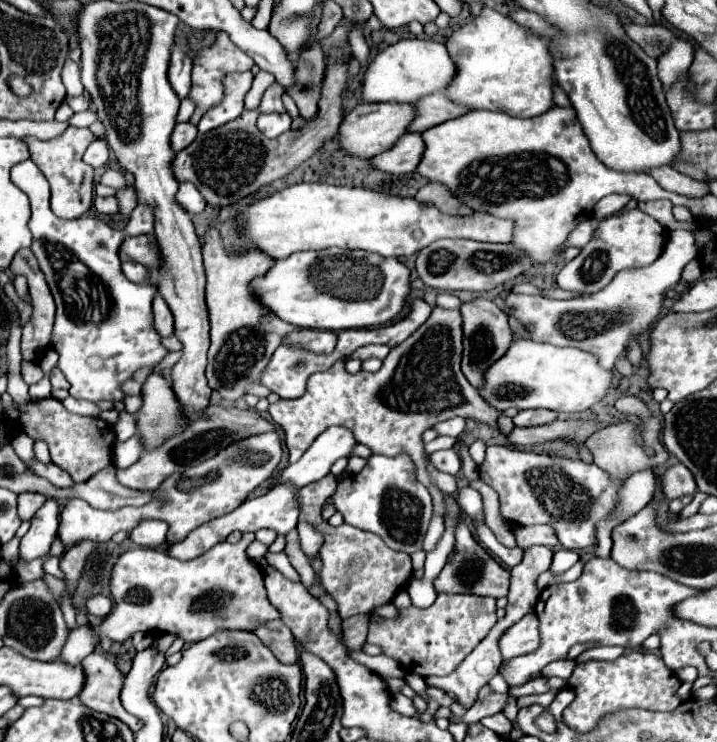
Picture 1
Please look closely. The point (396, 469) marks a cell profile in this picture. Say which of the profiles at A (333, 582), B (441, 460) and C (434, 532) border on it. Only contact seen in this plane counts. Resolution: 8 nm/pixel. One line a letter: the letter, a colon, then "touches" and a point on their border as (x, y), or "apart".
A: touches (377, 536)
B: apart
C: touches (426, 530)

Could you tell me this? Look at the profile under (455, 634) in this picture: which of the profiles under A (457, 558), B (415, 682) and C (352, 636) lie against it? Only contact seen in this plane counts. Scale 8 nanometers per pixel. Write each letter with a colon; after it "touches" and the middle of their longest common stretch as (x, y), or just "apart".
A: touches (468, 593)
B: touches (415, 673)
C: touches (367, 632)

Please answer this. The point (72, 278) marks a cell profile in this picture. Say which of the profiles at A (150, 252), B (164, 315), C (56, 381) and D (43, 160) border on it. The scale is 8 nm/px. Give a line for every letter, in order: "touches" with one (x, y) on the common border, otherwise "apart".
A: touches (118, 249)
B: touches (152, 317)
C: touches (65, 376)
D: touches (50, 194)

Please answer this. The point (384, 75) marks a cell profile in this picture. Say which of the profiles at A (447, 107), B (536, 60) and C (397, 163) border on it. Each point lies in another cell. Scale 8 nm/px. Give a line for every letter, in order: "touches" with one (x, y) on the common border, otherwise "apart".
A: touches (427, 95)
B: touches (453, 62)
C: apart

